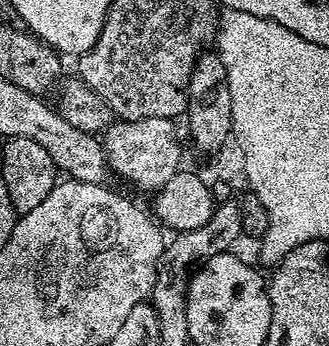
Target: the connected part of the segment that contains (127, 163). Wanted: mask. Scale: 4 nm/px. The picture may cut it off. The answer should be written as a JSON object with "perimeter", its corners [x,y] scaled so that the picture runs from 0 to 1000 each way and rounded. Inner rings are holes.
{"perimeter":[[[441,341],[389,353],[350,350],[316,379],[307,402],[322,465],[347,480],[419,549],[474,555],[535,509],[553,468],[553,422],[541,413],[541,376],[511,341]],[[553,468],[553,471],[550,471]]]}

